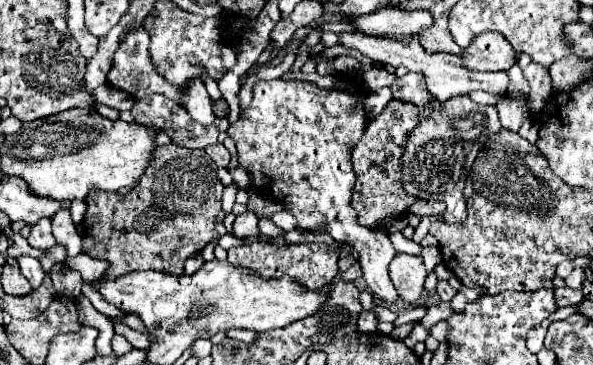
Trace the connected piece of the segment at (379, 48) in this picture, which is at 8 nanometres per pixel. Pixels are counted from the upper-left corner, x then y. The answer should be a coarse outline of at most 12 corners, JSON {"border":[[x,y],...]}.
{"border":[[340,33],[340,45],[422,73],[438,101],[506,93],[506,71],[470,71],[452,53],[426,53],[416,37]]}

